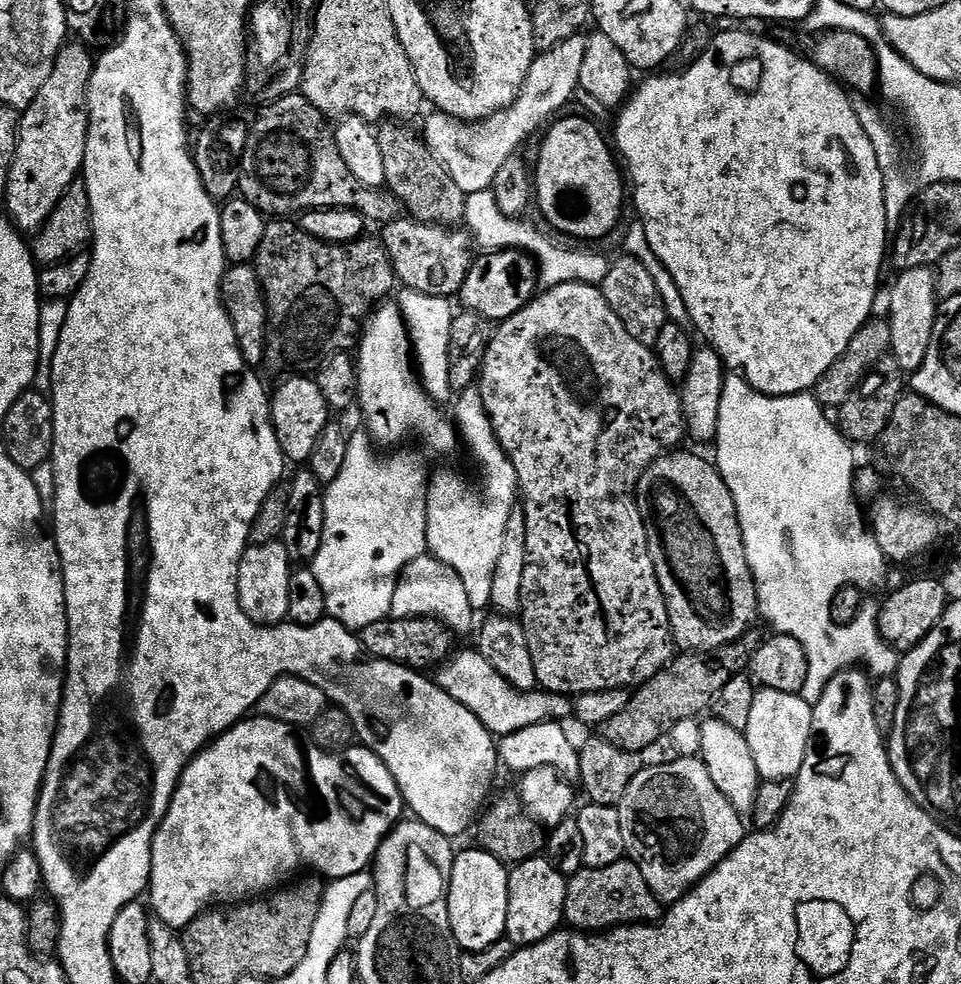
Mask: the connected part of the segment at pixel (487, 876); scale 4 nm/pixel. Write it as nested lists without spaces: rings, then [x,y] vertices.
[[[471,846],[465,852],[457,851],[448,874],[448,909],[450,926],[457,949],[464,952],[486,950],[494,942],[505,939],[506,910],[510,898],[509,869],[494,854],[479,846]]]

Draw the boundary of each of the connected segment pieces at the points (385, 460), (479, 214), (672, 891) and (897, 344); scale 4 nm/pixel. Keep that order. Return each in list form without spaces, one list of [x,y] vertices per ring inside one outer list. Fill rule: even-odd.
[[[361,430],[361,432],[356,432],[348,436],[348,445],[346,446],[346,460],[340,469],[338,476],[327,486],[324,488],[324,529],[322,530],[322,546],[318,546],[318,554],[316,557],[310,561],[310,569],[313,574],[316,576],[318,580],[318,584],[320,584],[320,588],[323,590],[324,598],[325,598],[325,606],[327,610],[327,615],[333,619],[339,621],[340,624],[346,625],[349,631],[360,632],[368,625],[373,625],[374,622],[378,622],[380,620],[385,620],[391,615],[392,604],[393,604],[393,594],[396,589],[396,584],[400,578],[400,573],[403,572],[406,565],[414,560],[414,558],[418,558],[419,556],[425,555],[428,552],[428,539],[426,538],[426,502],[428,501],[428,482],[430,479],[430,468],[427,468],[424,465],[424,460],[419,456],[416,452],[400,452],[404,450],[396,450],[393,456],[379,456],[377,445],[374,443],[372,437],[369,435],[367,431]]]
[[[491,190],[466,195],[463,223],[477,249],[484,252],[501,252],[504,248],[519,248],[521,252],[527,252],[536,261],[538,280],[544,288],[553,288],[575,280],[584,284],[603,285],[608,273],[609,257],[599,256],[596,252],[579,252],[576,248],[563,248],[562,245],[547,240],[534,225],[527,224],[525,220],[504,214]]]
[[[680,756],[675,759],[669,759],[664,764],[656,765],[653,768],[643,768],[632,779],[626,794],[620,799],[618,805],[622,818],[622,842],[624,843],[627,859],[634,861],[638,866],[638,870],[642,870],[642,878],[646,878],[646,886],[650,886],[650,890],[656,895],[656,899],[664,906],[671,906],[682,899],[684,893],[691,890],[706,874],[714,871],[744,841],[746,835],[746,829],[744,829],[744,824],[746,828],[745,817],[738,810],[734,810],[734,806],[730,806],[730,798],[726,798],[718,786],[715,785],[714,778],[711,778],[703,760],[694,756]]]
[[[905,268],[888,296],[886,319],[890,326],[890,354],[906,374],[914,373],[926,358],[938,311],[936,277],[932,268]]]

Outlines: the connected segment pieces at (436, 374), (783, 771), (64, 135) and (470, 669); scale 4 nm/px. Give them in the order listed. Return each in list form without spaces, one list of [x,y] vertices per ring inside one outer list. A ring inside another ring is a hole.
[[[401,287],[399,292],[398,303],[400,312],[404,315],[404,325],[408,327],[410,352],[414,357],[414,368],[418,373],[418,379],[433,400],[443,402],[454,392],[450,386],[450,354],[448,353],[454,309],[448,305],[451,303],[442,296],[418,294],[418,290],[405,287]]]
[[[760,688],[743,734],[750,746],[750,754],[754,754],[754,766],[758,766],[761,781],[792,780],[802,770],[812,737],[812,705],[795,692]]]
[[[65,43],[56,61],[52,63],[46,86],[38,90],[38,98],[23,109],[20,117],[20,135],[16,138],[16,156],[12,159],[6,194],[3,203],[8,203],[7,215],[21,233],[35,234],[48,221],[48,215],[54,210],[71,184],[77,183],[86,158],[86,138],[88,137],[88,87],[92,77],[94,56],[83,43]]]
[[[479,650],[459,652],[435,669],[435,682],[442,691],[450,694],[450,698],[454,698],[454,702],[462,702],[462,706],[466,706],[470,714],[477,716],[493,737],[501,738],[526,726],[534,726],[535,723],[560,722],[564,720],[563,716],[573,715],[574,708],[569,697],[543,690],[518,690],[513,684],[506,682],[506,678],[502,678],[502,674],[498,674],[498,670],[490,666],[490,662],[486,662]]]

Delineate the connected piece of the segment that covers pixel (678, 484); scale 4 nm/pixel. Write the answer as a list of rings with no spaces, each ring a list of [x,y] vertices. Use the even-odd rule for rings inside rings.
[[[684,451],[665,452],[643,472],[636,483],[636,505],[646,526],[650,558],[668,607],[673,641],[689,652],[712,654],[741,639],[753,627],[752,619],[758,616],[756,583],[746,558],[744,535],[730,486],[726,486],[711,459],[703,460]]]

